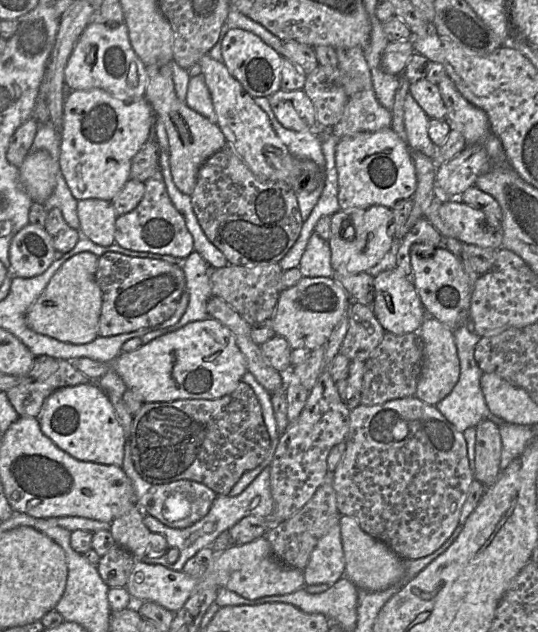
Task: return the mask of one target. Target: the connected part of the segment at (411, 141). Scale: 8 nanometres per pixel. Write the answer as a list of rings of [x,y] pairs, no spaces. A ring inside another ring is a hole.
[[[408,93],[404,102],[404,126],[406,142],[411,151],[421,152],[437,163],[438,146],[434,145],[428,134],[430,118]]]

